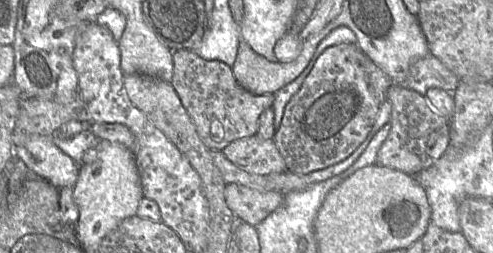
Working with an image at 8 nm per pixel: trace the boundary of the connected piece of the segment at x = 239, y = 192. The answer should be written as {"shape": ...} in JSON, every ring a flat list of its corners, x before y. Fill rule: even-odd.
{"shape":[[240,184,225,186,226,204,235,221,242,221,256,227,267,216,283,204,283,194,262,192]]}

